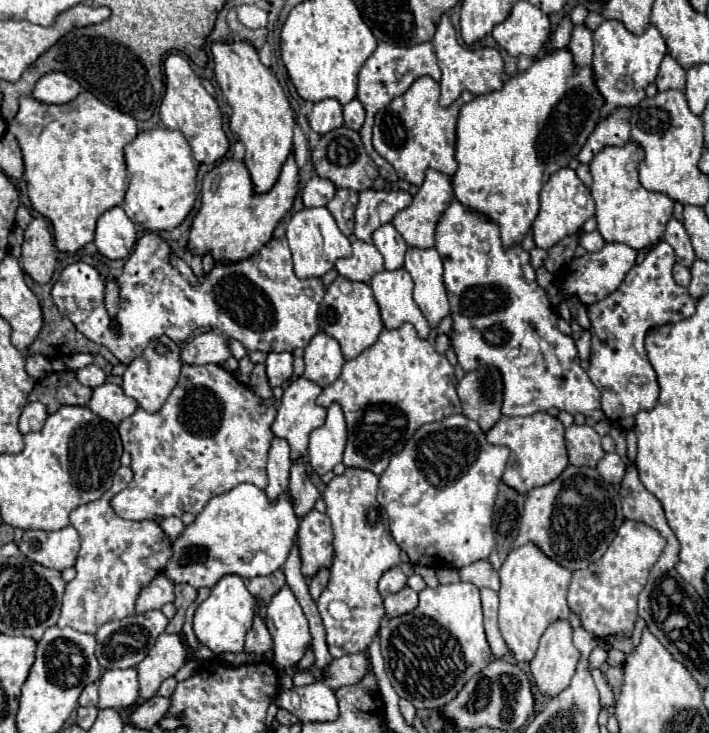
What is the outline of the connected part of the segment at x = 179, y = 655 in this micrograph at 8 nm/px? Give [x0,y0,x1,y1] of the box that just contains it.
[137,634,189,700]

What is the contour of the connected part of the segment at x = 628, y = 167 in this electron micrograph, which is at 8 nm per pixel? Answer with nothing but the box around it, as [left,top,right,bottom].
[589,140,673,250]

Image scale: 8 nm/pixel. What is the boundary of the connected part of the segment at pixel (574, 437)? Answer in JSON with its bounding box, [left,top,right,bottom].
[565,426,603,468]

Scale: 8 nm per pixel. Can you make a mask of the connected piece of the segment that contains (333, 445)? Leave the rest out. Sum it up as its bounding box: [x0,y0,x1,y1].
[307,404,347,476]

